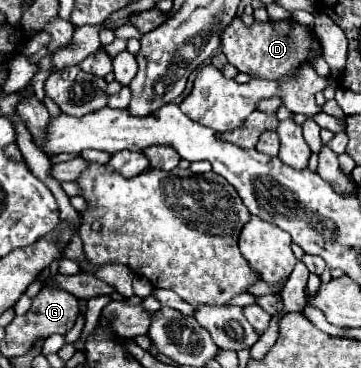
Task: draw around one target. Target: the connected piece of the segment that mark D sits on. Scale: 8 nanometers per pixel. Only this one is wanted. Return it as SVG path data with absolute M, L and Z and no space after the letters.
M235 17L221 33L221 51L241 73L251 73L259 79L279 79L281 75L293 73L299 65L309 63L311 53L321 53L321 47L315 35L295 21L255 21L251 27L245 27L243 21Z

